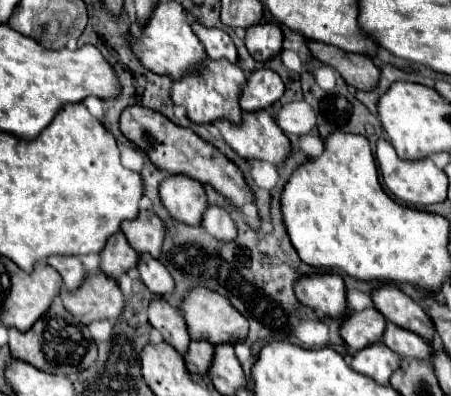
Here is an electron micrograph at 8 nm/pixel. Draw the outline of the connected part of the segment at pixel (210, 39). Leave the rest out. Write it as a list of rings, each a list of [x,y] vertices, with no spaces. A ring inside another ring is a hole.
[[[191,21],[191,27],[193,27],[193,31],[195,31],[195,35],[201,39],[201,43],[203,43],[203,47],[205,47],[205,51],[207,51],[207,55],[211,57],[211,59],[215,59],[215,61],[219,61],[219,59],[227,59],[227,61],[231,61],[231,63],[237,63],[237,49],[235,49],[235,45],[233,45],[233,41],[231,41],[231,37],[225,33],[225,31],[221,31],[221,29],[213,29],[213,27],[205,27],[201,21]]]

